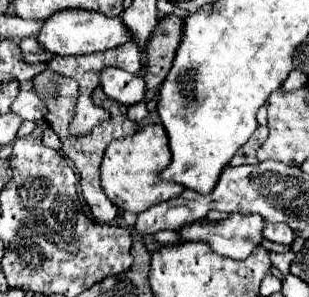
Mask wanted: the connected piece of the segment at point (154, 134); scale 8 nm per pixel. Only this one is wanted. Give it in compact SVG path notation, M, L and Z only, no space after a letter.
M145 125L131 137L115 139L109 143L101 163L101 187L111 199L111 203L121 211L141 213L155 203L179 197L179 193L183 191L181 185L173 181L163 181L159 177L159 173L169 165L169 161L171 153L165 129L161 125Z

